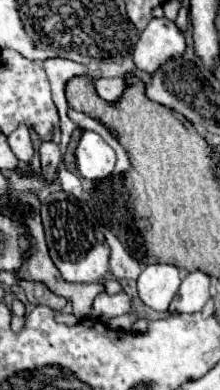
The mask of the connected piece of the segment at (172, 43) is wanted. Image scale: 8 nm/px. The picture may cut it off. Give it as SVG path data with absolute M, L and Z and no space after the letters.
M151 19L149 25L141 31L139 41L133 49L133 63L137 69L151 73L159 63L175 55L183 55L185 51L185 37L177 29L177 25L169 19Z

